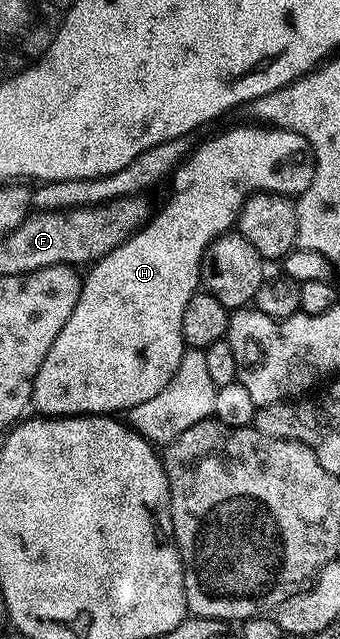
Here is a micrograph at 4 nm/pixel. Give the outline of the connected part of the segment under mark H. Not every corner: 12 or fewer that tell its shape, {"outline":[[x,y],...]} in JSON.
{"outline":[[275,125],[191,148],[156,216],[87,268],[44,417],[127,413],[186,344],[204,251],[258,191],[300,196]]}

